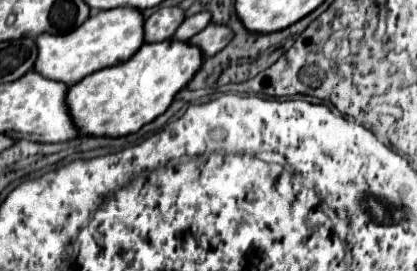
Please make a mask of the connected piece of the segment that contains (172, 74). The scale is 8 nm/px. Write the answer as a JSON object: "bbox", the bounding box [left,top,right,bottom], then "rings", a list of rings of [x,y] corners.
{"bbox":[65,40,203,138],"rings":[[[165,40],[143,44],[141,50],[127,62],[109,66],[97,74],[89,74],[89,78],[69,86],[65,94],[69,114],[75,122],[73,126],[79,128],[77,136],[117,138],[137,132],[141,126],[149,124],[169,108],[173,94],[187,86],[193,74],[201,68],[201,62],[203,54],[197,50],[197,46]]]}

